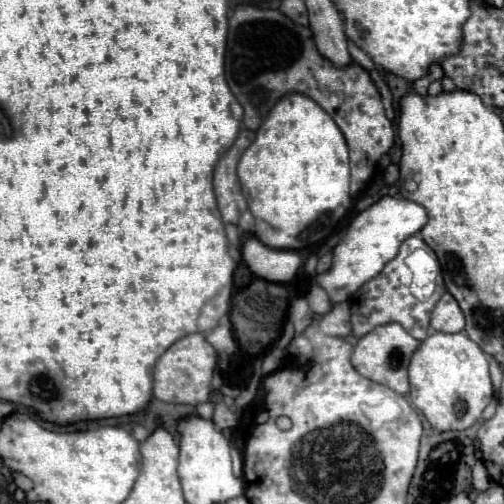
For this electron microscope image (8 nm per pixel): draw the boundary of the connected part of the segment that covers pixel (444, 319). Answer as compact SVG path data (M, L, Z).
M445 292L433 310L431 328L435 328L437 332L461 332L463 326L465 326L465 316L457 300L449 292Z

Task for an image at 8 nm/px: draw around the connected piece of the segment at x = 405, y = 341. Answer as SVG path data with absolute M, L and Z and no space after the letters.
M397 322L383 324L383 326L377 326L373 332L365 334L363 338L359 338L351 360L353 360L355 370L361 376L365 376L373 382L385 384L399 394L407 394L409 392L407 366L409 366L409 360L411 360L413 352L417 350L417 346L419 346L419 342L401 324L397 324Z

